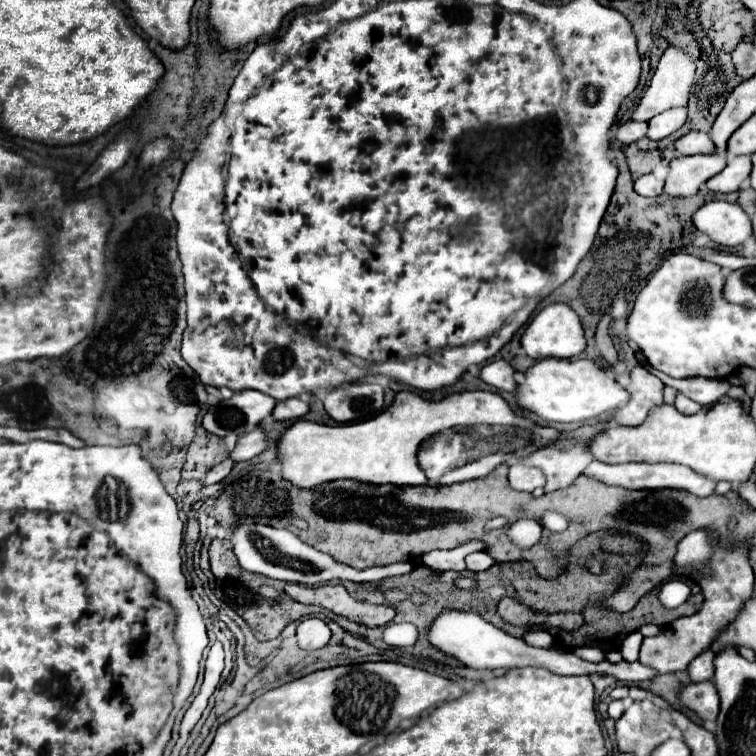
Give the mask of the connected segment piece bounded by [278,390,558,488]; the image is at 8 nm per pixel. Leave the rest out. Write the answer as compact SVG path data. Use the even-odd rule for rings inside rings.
M410 390L398 392L394 398L394 404L378 414L376 418L354 422L354 424L338 424L338 426L326 426L318 422L298 420L294 426L290 426L282 438L278 440L280 454L284 454L282 462L282 476L298 484L300 488L312 488L320 482L332 482L338 478L352 478L366 484L454 484L464 480L474 480L480 476L490 474L496 466L508 462L510 454L490 454L480 460L474 460L462 468L448 472L446 476L438 480L428 480L422 468L418 466L418 446L422 440L430 438L432 434L442 432L444 428L454 426L474 426L474 424L502 424L502 426L514 426L520 430L526 430L534 434L534 446L542 446L548 440L552 440L558 432L544 430L536 426L534 422L528 422L522 416L516 416L510 406L494 392L458 392L448 394L442 400L426 400L420 394L414 394Z

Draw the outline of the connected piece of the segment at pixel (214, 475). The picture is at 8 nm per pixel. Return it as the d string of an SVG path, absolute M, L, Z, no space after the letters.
M226 458L226 460L222 460L220 464L216 464L206 476L204 476L204 484L216 484L216 482L220 482L220 480L224 480L228 474L230 474L230 470L232 470L232 466L234 466L234 462L232 462L232 458Z

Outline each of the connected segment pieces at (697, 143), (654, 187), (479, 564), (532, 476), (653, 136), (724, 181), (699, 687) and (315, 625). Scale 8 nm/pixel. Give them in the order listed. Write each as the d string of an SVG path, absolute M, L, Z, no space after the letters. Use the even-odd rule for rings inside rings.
M688 132L682 138L676 140L674 144L676 152L682 156L690 156L690 154L712 154L712 140L708 134L704 132Z
M644 174L634 180L634 190L642 196L658 196L664 192L664 180L654 178L652 174Z
M474 552L470 556L466 556L466 564L468 564L468 570L470 572L482 572L482 570L488 570L490 566L496 564L496 560L488 554L488 552Z
M516 462L510 466L508 480L512 488L524 490L524 492L532 492L534 488L540 488L546 484L546 478L540 468L532 468L522 462Z
M672 108L668 112L660 112L656 118L648 120L648 138L650 140L662 140L676 132L686 122L686 108Z
M736 156L736 158L730 158L728 160L728 166L712 176L708 182L706 182L706 188L710 188L712 192L736 192L742 188L742 184L748 180L750 176L750 170L752 170L752 160L750 156Z
M700 682L700 684L688 684L678 690L678 700L682 706L690 708L698 714L700 720L716 720L720 700L718 692L712 682Z
M306 618L298 624L298 646L302 650L318 650L324 648L330 640L332 632L328 624L320 618Z

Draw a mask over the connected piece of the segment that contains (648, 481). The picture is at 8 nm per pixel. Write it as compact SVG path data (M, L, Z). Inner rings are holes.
M592 462L582 473L584 476L592 476L604 484L616 484L628 490L646 490L646 488L684 488L696 496L708 496L714 492L716 482L694 472L688 466L682 464L646 464L646 462L636 462L636 464L604 464L604 462Z

